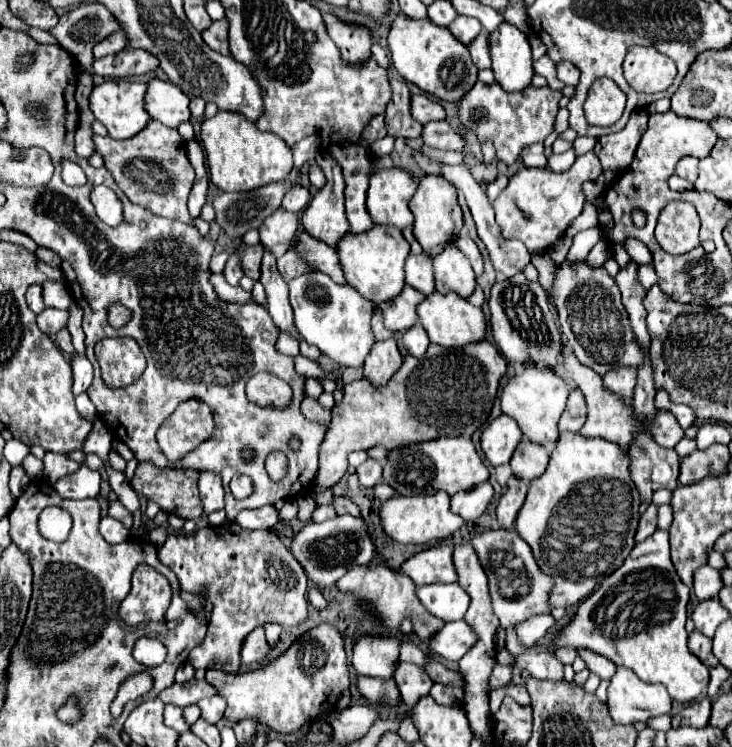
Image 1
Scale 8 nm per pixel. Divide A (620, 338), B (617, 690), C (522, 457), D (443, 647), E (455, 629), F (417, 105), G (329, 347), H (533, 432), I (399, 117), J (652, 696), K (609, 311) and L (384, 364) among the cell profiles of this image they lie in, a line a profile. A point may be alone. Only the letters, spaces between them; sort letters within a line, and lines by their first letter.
A K
B J
C
D E
F
G
H
I
L

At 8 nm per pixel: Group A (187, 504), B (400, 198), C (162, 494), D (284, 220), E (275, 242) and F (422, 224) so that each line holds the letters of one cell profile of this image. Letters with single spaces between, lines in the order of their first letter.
A C
B
D E
F

